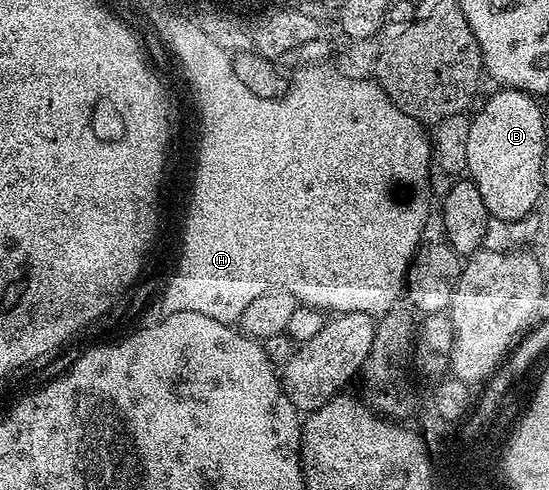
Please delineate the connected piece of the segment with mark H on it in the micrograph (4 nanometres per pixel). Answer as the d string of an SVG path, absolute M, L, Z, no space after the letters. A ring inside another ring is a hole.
M189 22L170 24L164 28L164 41L168 49L176 51L186 61L187 72L193 87L201 94L204 105L204 139L200 141L202 152L198 163L197 185L194 187L193 207L186 224L185 256L182 256L182 268L174 277L170 291L166 293L165 309L175 312L178 308L192 308L198 314L216 318L216 322L234 324L244 314L244 309L255 298L260 298L270 288L283 288L297 298L299 305L318 309L323 314L341 314L343 312L363 312L369 316L383 313L384 309L399 303L404 292L406 272L410 269L426 232L426 223L430 220L430 168L432 172L432 140L427 129L416 118L407 119L391 107L386 96L362 82L344 80L339 76L317 78L311 72L294 84L290 94L276 94L275 104L256 100L248 86L239 84L231 76L229 65L222 61L216 47L204 43L201 32L195 31Z

